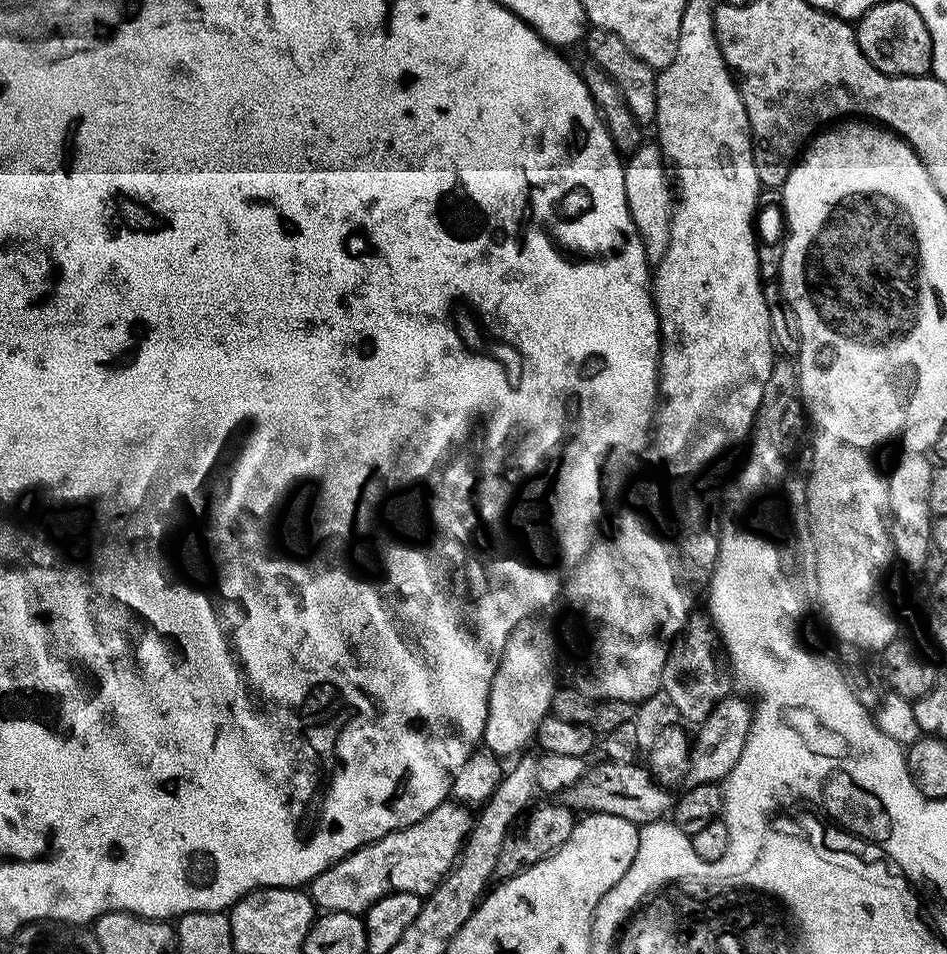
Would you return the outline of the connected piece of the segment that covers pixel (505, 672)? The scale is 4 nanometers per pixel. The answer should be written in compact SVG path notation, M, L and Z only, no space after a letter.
M546 617L533 619L525 629L509 640L490 688L488 717L482 744L499 758L512 756L519 748L526 747L528 743L531 745L539 724L549 715L551 709L552 698L558 687L556 681L558 636L553 622Z

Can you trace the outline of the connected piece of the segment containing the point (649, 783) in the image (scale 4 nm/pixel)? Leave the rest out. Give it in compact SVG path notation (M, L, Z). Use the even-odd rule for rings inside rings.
M609 759L603 763L593 768L591 765L577 784L564 789L563 803L580 814L614 814L614 818L626 818L626 822L637 826L655 824L669 815L674 803L673 797L668 797L669 789L643 763L623 764Z

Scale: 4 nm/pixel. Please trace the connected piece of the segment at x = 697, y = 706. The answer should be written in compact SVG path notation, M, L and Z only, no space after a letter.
M696 610L688 617L679 636L668 649L660 687L663 695L668 695L669 702L676 707L681 721L689 720L692 726L699 726L711 714L714 706L718 706L718 702L725 700L733 691L734 684L730 679L729 668L720 632L711 615L707 611Z

